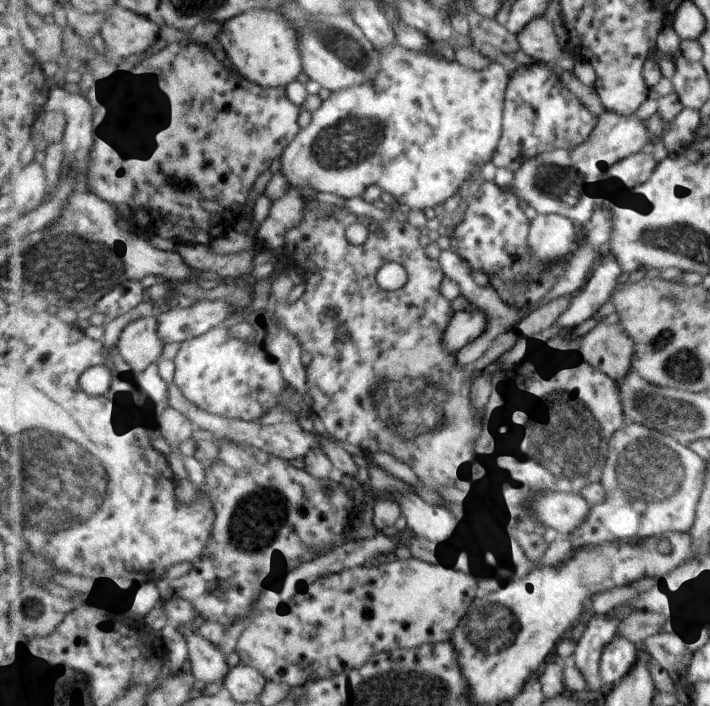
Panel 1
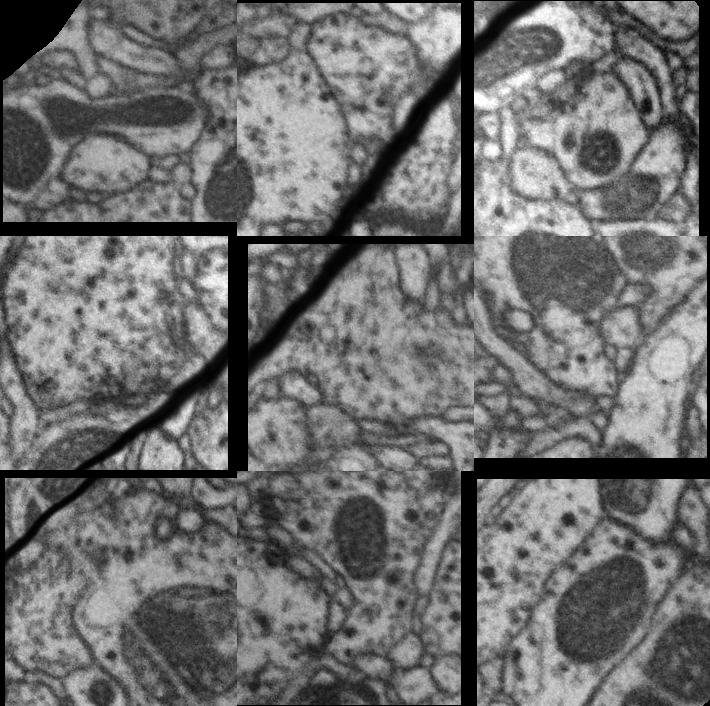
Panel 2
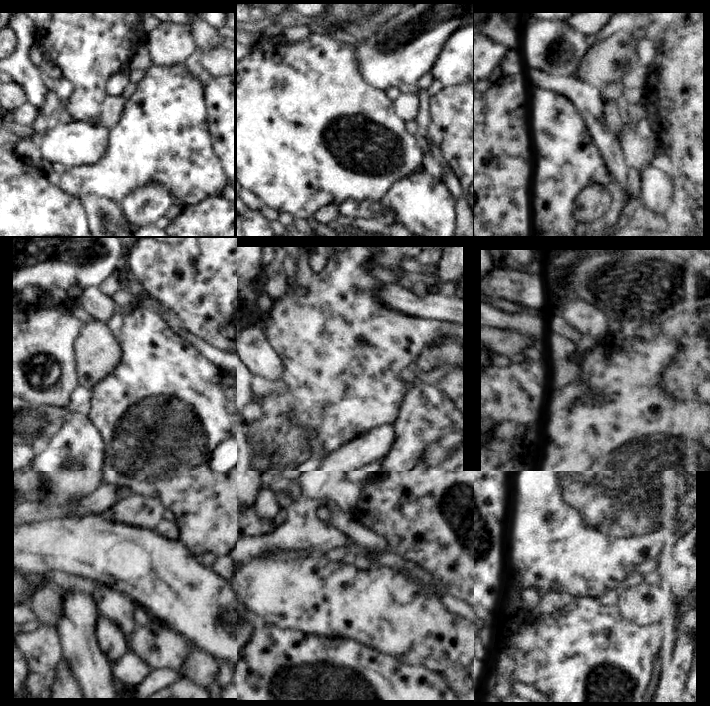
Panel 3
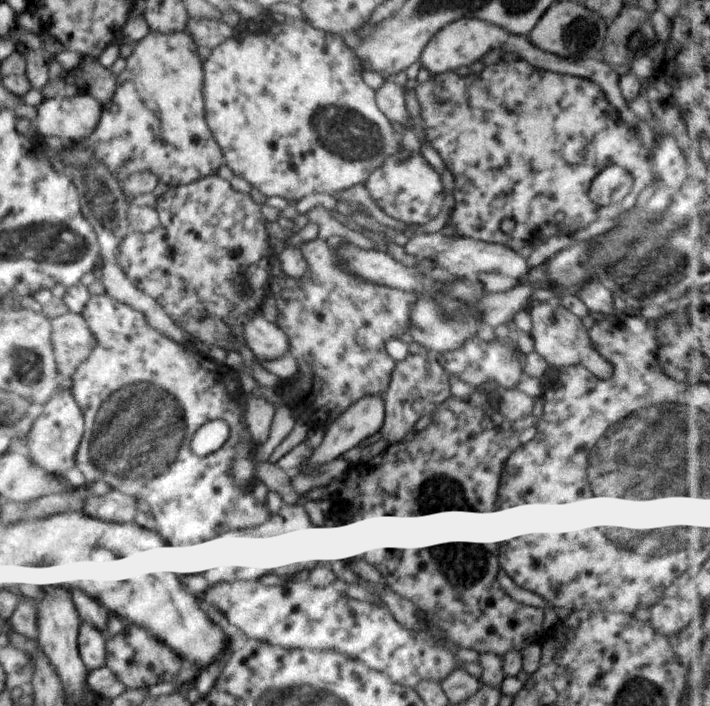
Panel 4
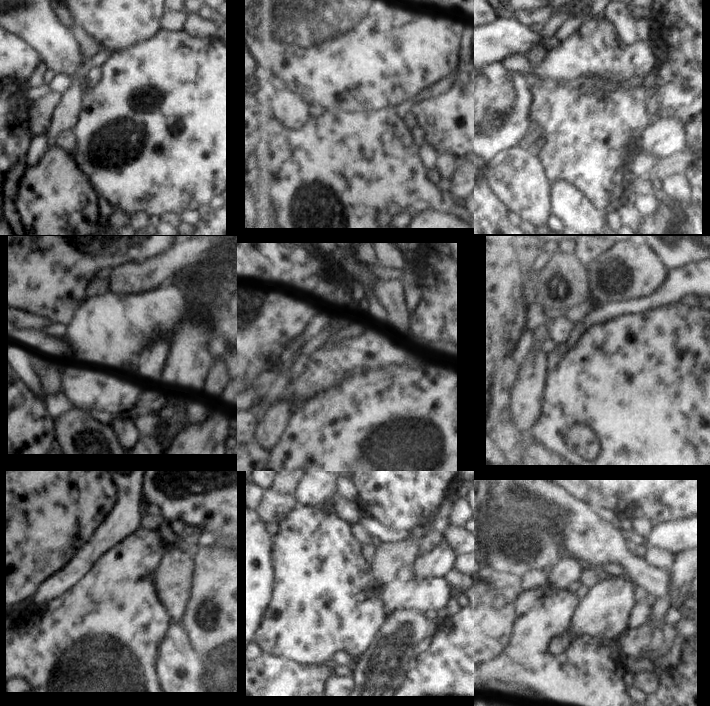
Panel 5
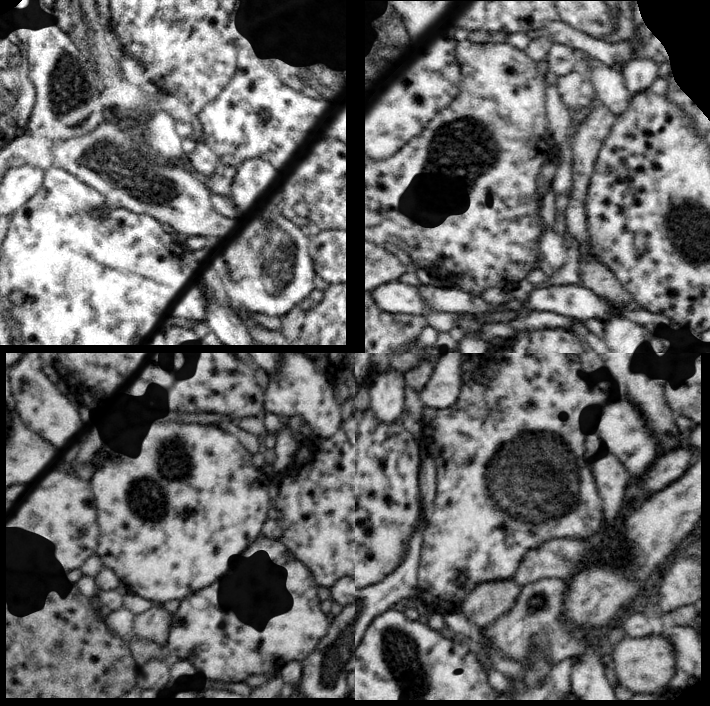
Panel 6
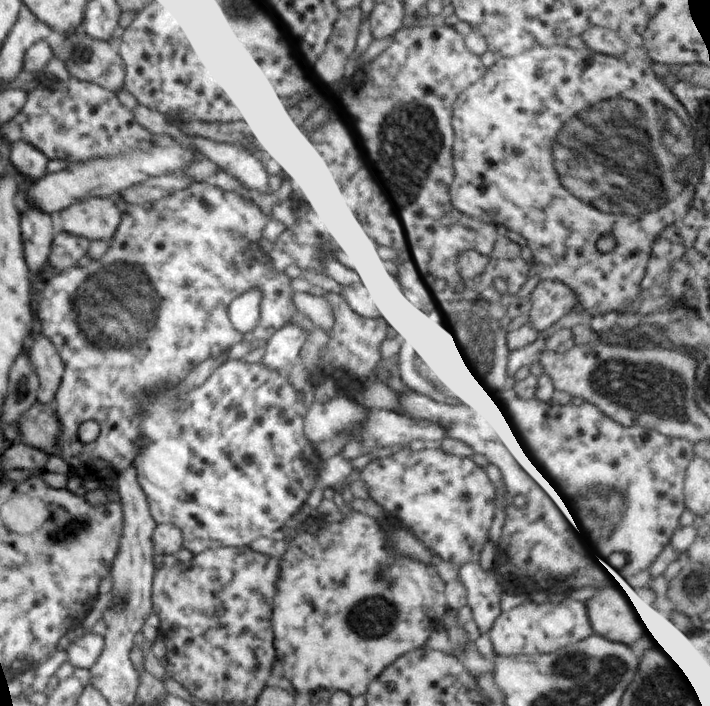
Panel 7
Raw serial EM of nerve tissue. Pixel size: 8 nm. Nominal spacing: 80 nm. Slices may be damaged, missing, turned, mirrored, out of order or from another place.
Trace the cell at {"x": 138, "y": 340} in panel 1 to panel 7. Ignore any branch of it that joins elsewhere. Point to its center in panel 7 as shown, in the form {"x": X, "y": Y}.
{"x": 549, "y": 301}

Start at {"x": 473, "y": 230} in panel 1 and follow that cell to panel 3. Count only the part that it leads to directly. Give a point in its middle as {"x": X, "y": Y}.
{"x": 229, "y": 266}

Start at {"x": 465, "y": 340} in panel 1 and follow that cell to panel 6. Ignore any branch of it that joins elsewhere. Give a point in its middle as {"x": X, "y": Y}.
{"x": 388, "y": 400}

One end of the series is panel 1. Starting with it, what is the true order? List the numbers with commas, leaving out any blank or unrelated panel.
1, 2, 3, 4, 5, 6, 7

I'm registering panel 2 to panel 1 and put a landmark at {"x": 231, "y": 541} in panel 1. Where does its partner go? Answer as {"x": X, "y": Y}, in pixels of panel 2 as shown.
{"x": 351, "y": 569}

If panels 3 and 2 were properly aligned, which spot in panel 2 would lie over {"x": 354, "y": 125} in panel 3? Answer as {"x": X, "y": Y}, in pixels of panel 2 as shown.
{"x": 235, "y": 157}

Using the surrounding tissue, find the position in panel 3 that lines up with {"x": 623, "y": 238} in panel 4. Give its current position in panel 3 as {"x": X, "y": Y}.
{"x": 618, "y": 259}

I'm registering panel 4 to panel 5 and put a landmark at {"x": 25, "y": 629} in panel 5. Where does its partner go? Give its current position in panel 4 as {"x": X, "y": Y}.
{"x": 210, "y": 378}

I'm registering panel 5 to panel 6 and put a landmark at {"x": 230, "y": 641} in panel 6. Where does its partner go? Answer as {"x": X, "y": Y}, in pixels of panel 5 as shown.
{"x": 328, "y": 560}

